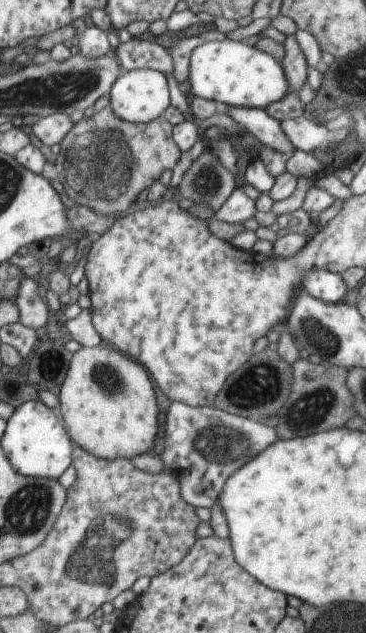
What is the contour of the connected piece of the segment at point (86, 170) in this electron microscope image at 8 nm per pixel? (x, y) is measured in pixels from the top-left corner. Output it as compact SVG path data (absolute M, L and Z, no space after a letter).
M107 105L90 118L83 117L72 126L69 134L61 142L62 149L55 156L54 173L61 179L68 197L81 204L82 208L88 206L98 214L115 215L115 212L127 210L141 190L158 181L161 172L171 170L179 160L181 150L173 142L171 128L173 126L165 117L156 118L147 124L123 120Z

